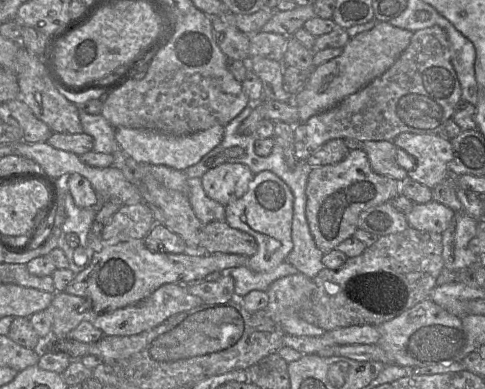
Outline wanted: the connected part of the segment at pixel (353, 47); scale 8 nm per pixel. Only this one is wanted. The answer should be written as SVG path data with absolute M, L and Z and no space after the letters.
M378 22L373 29L351 38L338 57L312 69L305 87L294 96L299 121L306 122L312 116L331 109L382 75L408 47L412 35L410 30L389 22Z

